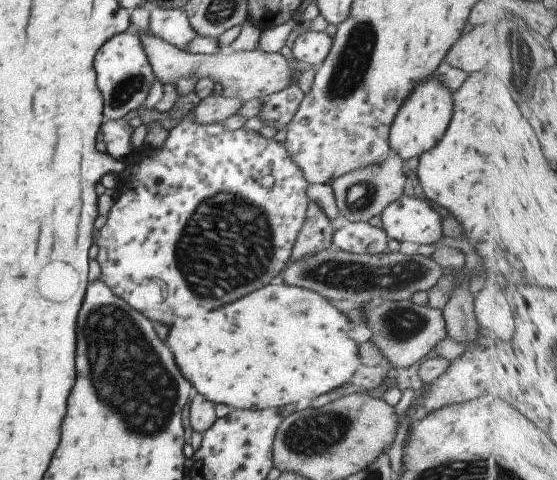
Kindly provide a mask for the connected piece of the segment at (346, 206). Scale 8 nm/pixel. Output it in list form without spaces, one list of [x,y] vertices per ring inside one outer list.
[[[391,150],[383,163],[338,177],[330,184],[333,188],[339,214],[353,223],[368,222],[372,216],[382,214],[387,206],[404,195],[404,186],[409,182],[405,171],[405,162]]]

